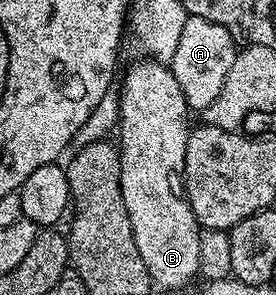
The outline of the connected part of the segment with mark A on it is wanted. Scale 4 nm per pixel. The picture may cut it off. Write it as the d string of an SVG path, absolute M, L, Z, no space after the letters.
M201 17L186 19L170 68L174 79L178 79L178 87L182 87L189 110L203 111L210 107L210 103L214 103L214 99L218 99L237 52L238 42L230 35L230 31L226 31L226 27Z

